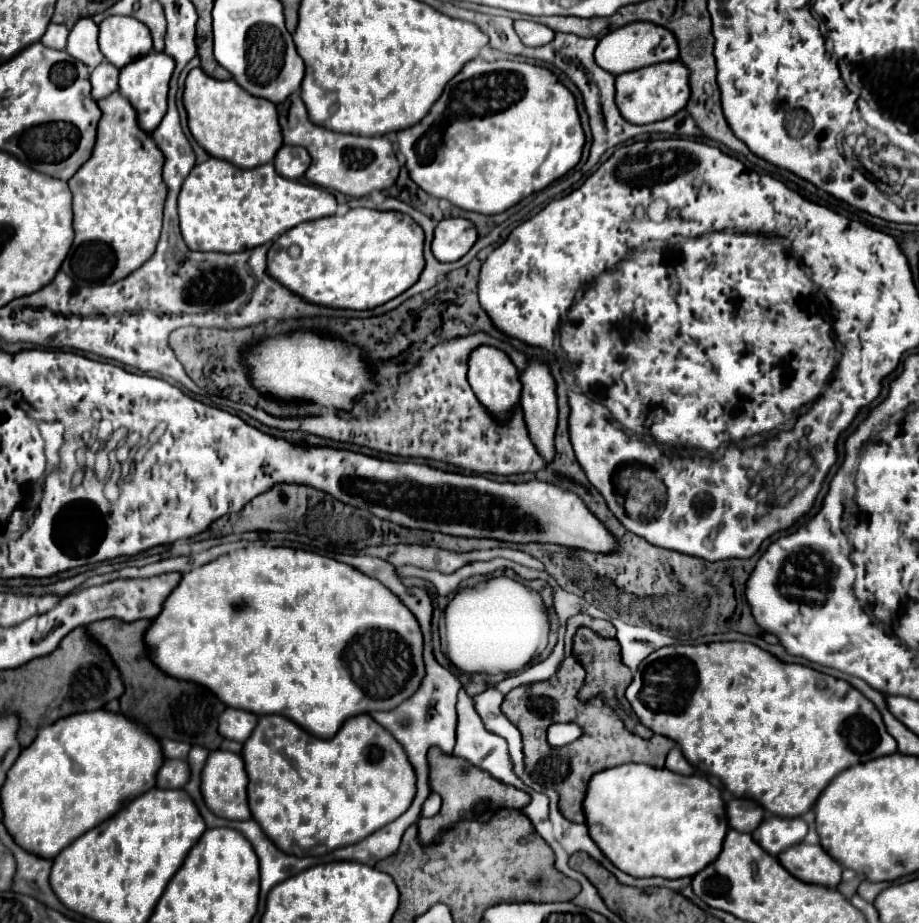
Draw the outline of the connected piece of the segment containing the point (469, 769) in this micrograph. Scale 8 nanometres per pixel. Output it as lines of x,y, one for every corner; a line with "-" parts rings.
430,748
428,752
428,762
430,762
430,786
432,792
438,792
442,796
442,810
432,816
432,818
422,818
418,822
418,838
422,844
432,844
442,838
442,832
450,830
458,820
490,820
500,808
518,808
522,810
528,802
530,796
524,790
518,790
514,786
508,786
496,778
492,778
486,770
476,768
464,758
444,754
440,748

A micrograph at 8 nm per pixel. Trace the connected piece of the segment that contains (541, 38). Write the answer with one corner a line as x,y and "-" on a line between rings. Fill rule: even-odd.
516,20
514,30
518,32
522,44
526,44
526,46
542,46
554,38
554,32
550,28
530,22
530,20

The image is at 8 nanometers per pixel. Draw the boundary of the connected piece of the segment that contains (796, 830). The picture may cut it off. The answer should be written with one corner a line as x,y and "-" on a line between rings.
768,814
766,820
752,832
752,838
772,856
778,856
786,848
804,840
808,824
802,818
782,818

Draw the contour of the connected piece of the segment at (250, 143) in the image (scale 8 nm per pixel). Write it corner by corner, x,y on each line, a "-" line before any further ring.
194,68
186,78
182,102
194,140
214,158
226,158
238,168
254,168
270,162
282,146
276,106
268,100
250,96
234,80
222,82
206,76
202,68

